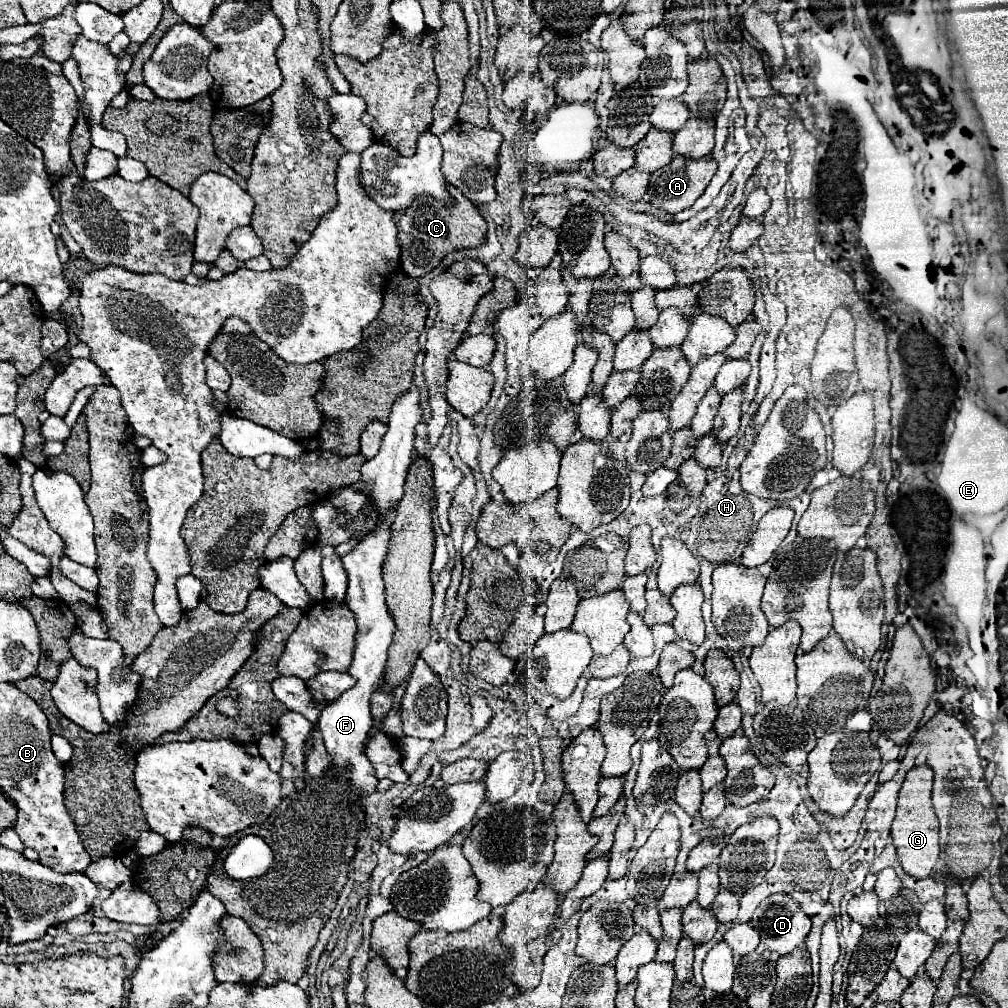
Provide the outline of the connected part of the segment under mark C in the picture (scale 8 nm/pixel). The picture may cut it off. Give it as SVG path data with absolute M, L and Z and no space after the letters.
M447 185L447 191L453 199L453 205L445 205L443 201L431 197L431 195L421 195L419 199L413 201L413 205L409 209L405 209L403 213L407 215L405 219L397 213L397 229L399 229L399 247L401 247L401 269L409 275L409 277L421 277L425 273L429 273L433 267L437 267L441 263L441 259L455 251L455 249L463 249L463 247L475 247L483 241L485 233L487 233L487 223L485 219L479 215L477 207L463 197L463 193L453 187Z

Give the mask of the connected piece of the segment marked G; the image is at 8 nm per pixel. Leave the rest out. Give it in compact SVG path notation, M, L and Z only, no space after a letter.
M929 765L913 767L899 791L897 799L897 813L891 825L891 837L893 845L897 847L897 859L903 871L915 879L927 879L933 871L937 857L941 853L939 847L939 821L933 813L931 805L931 785L933 785L933 771Z

